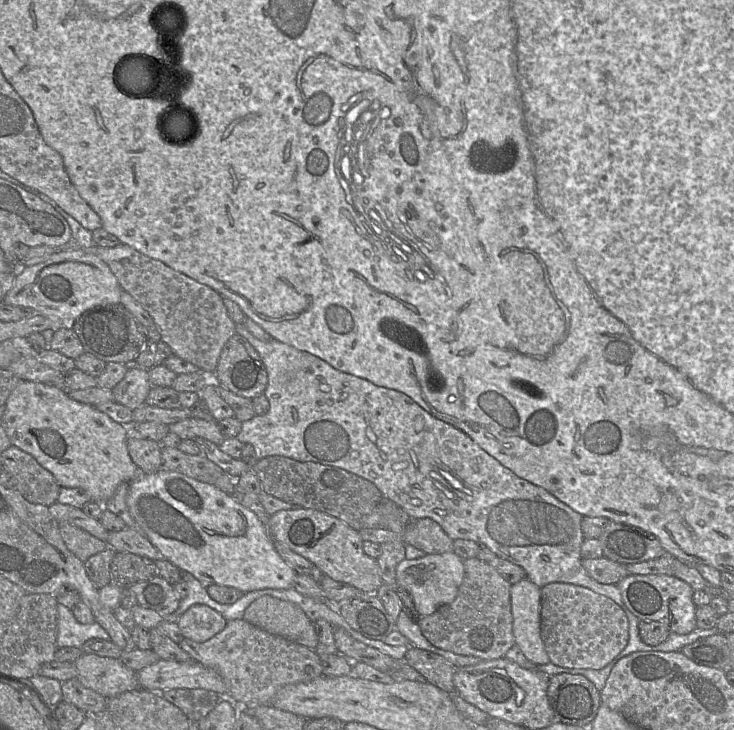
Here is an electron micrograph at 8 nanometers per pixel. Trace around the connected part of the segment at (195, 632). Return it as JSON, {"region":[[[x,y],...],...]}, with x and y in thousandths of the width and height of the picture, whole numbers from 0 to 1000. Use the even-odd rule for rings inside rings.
{"region":[[[266,827],[247,841],[240,852],[251,874],[272,881],[301,866],[311,851],[287,832]]]}

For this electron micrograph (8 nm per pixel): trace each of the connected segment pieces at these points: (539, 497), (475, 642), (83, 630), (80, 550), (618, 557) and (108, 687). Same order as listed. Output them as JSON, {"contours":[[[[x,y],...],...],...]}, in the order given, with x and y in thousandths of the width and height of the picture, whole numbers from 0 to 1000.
{"contours":[[[[331,442],[322,444],[320,453],[322,458],[332,462],[353,485],[364,508],[364,516],[365,516],[364,529],[358,538],[366,551],[365,564],[361,566],[360,568],[347,568],[345,573],[330,578],[328,590],[322,597],[322,600],[331,608],[342,608],[345,611],[347,616],[349,630],[354,630],[357,627],[366,626],[366,625],[388,625],[407,633],[429,633],[440,637],[450,637],[450,638],[465,641],[467,644],[471,644],[477,648],[481,648],[489,653],[493,653],[507,660],[516,670],[523,684],[530,684],[537,689],[540,689],[545,696],[548,696],[556,704],[560,712],[587,710],[602,722],[605,729],[616,740],[635,738],[635,740],[647,741],[654,748],[665,749],[680,764],[689,766],[700,773],[710,775],[717,784],[717,792],[736,805],[753,797],[789,801],[801,805],[808,811],[823,815],[843,829],[843,832],[847,834],[847,837],[850,838],[850,841],[856,848],[857,877],[851,888],[831,908],[828,908],[820,916],[809,918],[809,916],[797,916],[797,915],[763,914],[748,907],[745,910],[732,911],[732,916],[734,919],[738,919],[747,923],[748,926],[756,923],[764,923],[764,922],[794,925],[801,932],[804,932],[811,938],[811,941],[819,948],[819,945],[824,940],[824,934],[835,912],[847,900],[851,900],[858,895],[869,893],[869,892],[902,892],[902,893],[926,892],[933,884],[940,882],[952,874],[969,871],[978,866],[978,862],[975,859],[969,862],[948,860],[947,863],[944,863],[937,868],[921,868],[914,866],[913,870],[909,873],[909,875],[896,884],[883,884],[877,881],[871,870],[872,849],[861,838],[858,838],[857,834],[851,830],[842,803],[839,800],[820,800],[809,795],[800,786],[798,781],[793,774],[792,747],[797,736],[793,729],[792,715],[796,707],[782,700],[770,689],[764,688],[762,684],[759,684],[755,678],[748,675],[741,668],[725,663],[723,660],[719,660],[713,655],[706,653],[696,644],[685,638],[678,630],[676,630],[673,626],[666,623],[663,619],[661,619],[634,592],[616,584],[612,579],[608,579],[591,571],[550,538],[537,533],[514,529],[495,518],[459,507],[455,503],[452,503],[450,499],[447,499],[444,495],[433,490],[432,488],[422,485],[421,482],[417,481],[406,479],[396,473],[384,470],[373,464],[369,464],[366,467],[356,467],[350,464],[347,460],[345,460],[334,449]]],[[[650,763],[632,767],[632,778],[634,789],[619,823],[605,830],[601,830],[599,833],[597,833],[595,837],[593,837],[590,841],[584,844],[574,845],[571,849],[574,866],[590,885],[606,892],[617,893],[624,897],[649,899],[654,901],[657,905],[666,905],[688,900],[689,893],[698,885],[702,884],[702,874],[699,868],[699,842],[695,821],[695,805],[698,800],[689,796],[676,781],[674,777],[663,773],[662,770],[658,770],[657,767],[653,767]]],[[[79,827],[79,859],[76,881],[79,888],[106,886],[125,874],[149,877],[146,864],[131,851],[124,855],[108,853],[98,834]]],[[[80,716],[80,727],[93,753],[112,770],[147,749],[146,742],[93,716]]],[[[830,715],[815,738],[822,752],[820,763],[851,774],[894,766],[907,758],[898,738],[890,732],[851,716]]],[[[113,896],[101,910],[105,916],[105,930],[144,958],[191,942],[185,921],[172,914],[163,903]]]]}

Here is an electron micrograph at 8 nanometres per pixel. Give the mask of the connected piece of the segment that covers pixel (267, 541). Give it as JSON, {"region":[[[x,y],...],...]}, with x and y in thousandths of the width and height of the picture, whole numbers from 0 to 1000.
{"region":[[[218,642],[192,649],[176,662],[172,681],[176,700],[221,763],[251,786],[260,786],[278,804],[294,800],[337,812],[357,807],[398,805],[402,782],[375,752],[372,737],[350,705],[296,667],[244,647]]]}

